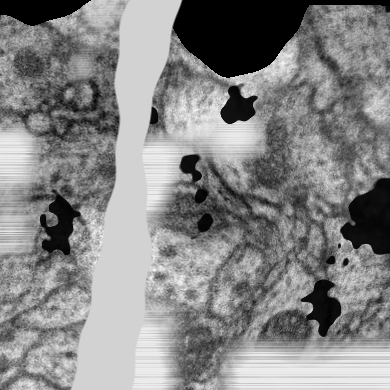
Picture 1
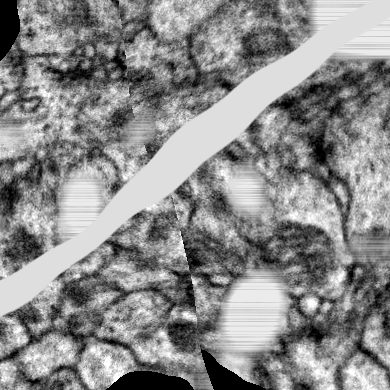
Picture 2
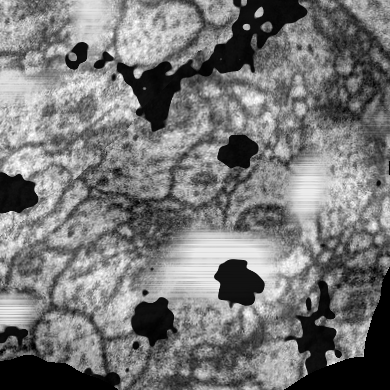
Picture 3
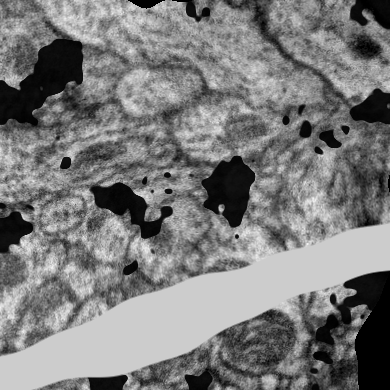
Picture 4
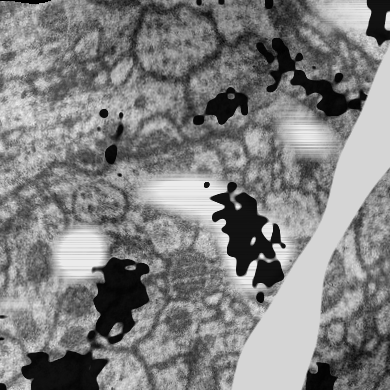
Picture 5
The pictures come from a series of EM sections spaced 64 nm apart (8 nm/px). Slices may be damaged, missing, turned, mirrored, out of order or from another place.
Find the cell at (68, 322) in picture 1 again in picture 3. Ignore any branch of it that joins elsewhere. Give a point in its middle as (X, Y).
(95, 219)

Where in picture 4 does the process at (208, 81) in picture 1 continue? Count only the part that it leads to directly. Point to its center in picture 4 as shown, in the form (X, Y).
(149, 93)

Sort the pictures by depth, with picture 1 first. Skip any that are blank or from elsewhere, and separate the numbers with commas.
1, 3, 5, 2, 4

